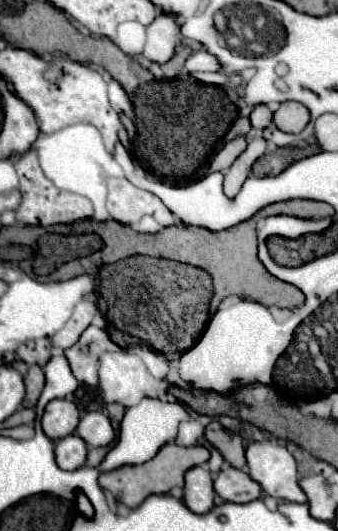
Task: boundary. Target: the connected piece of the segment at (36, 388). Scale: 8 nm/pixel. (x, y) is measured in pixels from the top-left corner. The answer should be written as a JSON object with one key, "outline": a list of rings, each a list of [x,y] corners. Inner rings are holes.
{"outline":[[[37,364],[35,366],[29,366],[29,372],[25,374],[25,388],[27,388],[27,394],[25,394],[25,400],[23,400],[23,406],[25,408],[35,408],[43,386],[45,386],[43,368],[37,366]]]}

